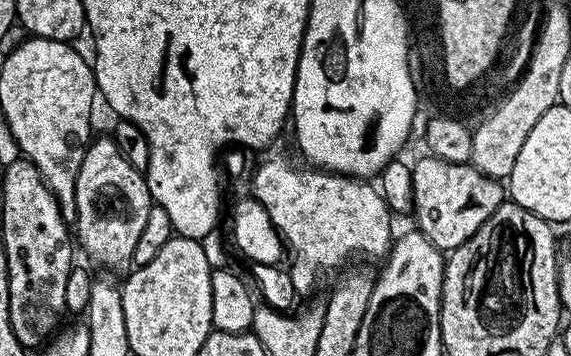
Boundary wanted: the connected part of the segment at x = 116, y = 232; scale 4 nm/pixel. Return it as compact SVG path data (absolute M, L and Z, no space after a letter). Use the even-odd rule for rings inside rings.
M110 136L93 137L77 176L77 216L74 238L92 262L105 266L105 271L124 270L132 266L134 247L142 236L146 216L154 205L148 191L148 179L118 148Z

